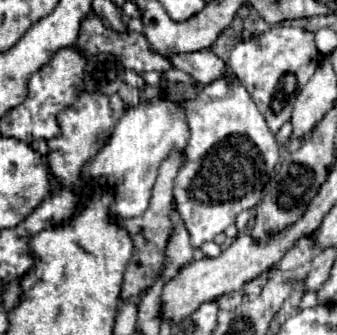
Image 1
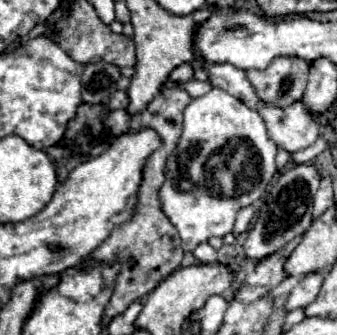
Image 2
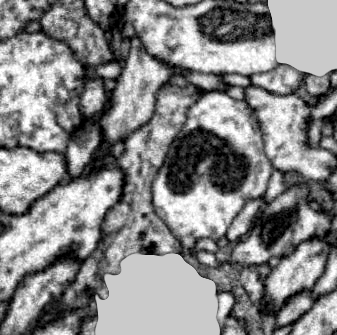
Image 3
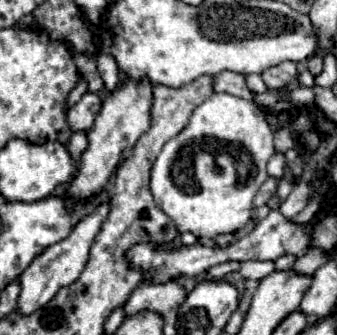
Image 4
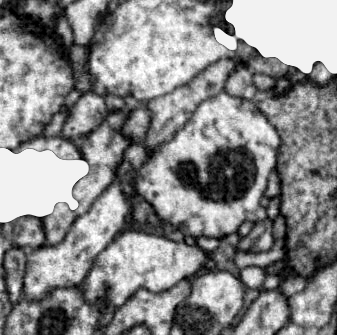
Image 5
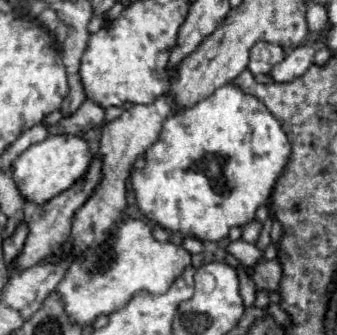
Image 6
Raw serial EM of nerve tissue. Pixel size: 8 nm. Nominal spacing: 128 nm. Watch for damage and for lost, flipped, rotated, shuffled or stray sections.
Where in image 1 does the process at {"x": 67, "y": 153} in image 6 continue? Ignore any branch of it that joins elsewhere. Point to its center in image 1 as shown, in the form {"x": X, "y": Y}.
{"x": 7, "y": 179}

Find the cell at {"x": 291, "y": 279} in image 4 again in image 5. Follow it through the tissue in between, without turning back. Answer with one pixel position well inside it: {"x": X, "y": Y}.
{"x": 269, "y": 314}

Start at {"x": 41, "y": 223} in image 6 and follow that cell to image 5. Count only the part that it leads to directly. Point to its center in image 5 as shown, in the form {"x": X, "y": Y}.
{"x": 103, "y": 151}

